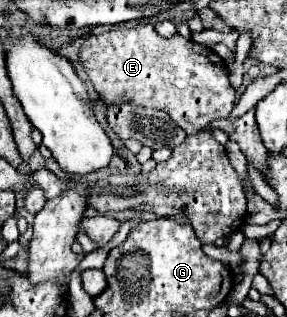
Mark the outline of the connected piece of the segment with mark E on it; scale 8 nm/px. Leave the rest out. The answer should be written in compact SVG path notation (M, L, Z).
M151 23L91 35L81 45L79 59L107 105L127 101L161 109L187 135L199 133L213 119L227 117L235 107L237 95L229 83L225 61L213 49L181 35L173 35L173 39L161 37Z

